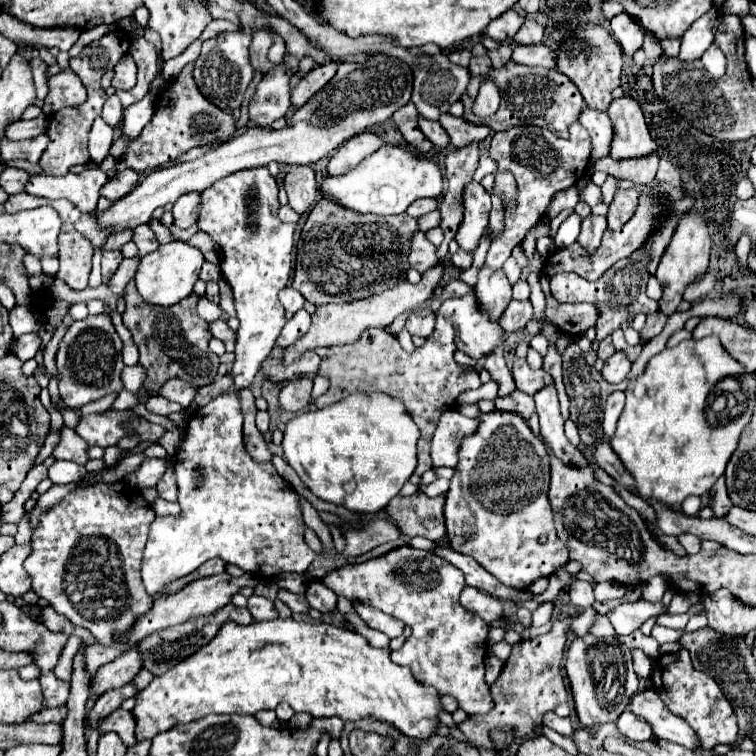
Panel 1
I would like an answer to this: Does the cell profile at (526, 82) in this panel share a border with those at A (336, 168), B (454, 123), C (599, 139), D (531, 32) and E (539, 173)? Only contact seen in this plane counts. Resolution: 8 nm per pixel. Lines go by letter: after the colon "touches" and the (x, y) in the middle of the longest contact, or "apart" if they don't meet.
A: apart
B: touches (488, 127)
C: touches (580, 112)
D: apart
E: touches (530, 125)

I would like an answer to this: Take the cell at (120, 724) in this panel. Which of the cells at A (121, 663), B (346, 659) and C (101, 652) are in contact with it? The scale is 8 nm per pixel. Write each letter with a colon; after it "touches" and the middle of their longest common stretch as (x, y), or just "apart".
A: apart
B: touches (135, 725)
C: apart

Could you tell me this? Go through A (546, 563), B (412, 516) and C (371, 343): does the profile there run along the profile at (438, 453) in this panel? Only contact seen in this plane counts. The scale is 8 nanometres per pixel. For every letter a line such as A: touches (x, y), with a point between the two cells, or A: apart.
A: touches (463, 439)
B: apart
C: touches (434, 432)

